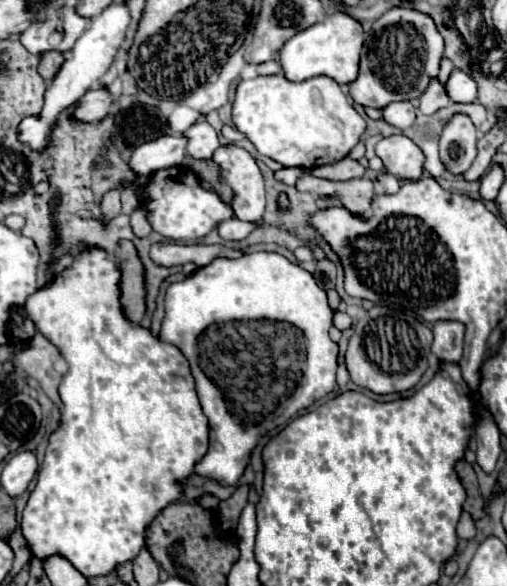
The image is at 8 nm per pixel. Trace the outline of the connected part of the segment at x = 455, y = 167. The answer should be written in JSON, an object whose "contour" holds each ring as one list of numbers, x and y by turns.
{"contour":[[455,113,441,133,439,153,453,175,463,175,477,155,477,127,465,113]]}

